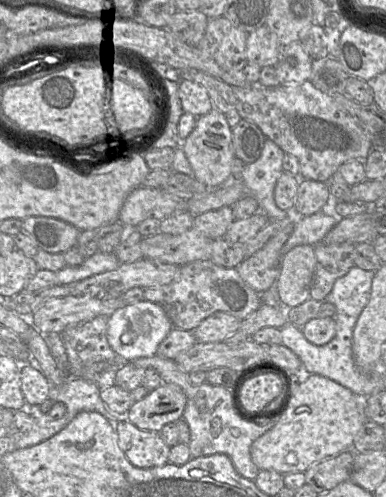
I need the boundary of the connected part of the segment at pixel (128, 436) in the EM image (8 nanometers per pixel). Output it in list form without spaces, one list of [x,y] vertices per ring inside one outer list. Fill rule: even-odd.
[[[125,420],[115,424],[118,444],[131,464],[139,468],[153,468],[169,462],[170,448],[158,432],[139,429]]]

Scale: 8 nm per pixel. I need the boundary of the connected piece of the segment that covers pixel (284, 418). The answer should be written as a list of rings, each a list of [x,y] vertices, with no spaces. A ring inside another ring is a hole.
[[[296,376],[287,409],[279,418],[274,419],[274,425],[251,445],[251,458],[260,470],[275,471],[282,475],[304,473],[321,460],[351,450],[366,421],[366,397],[358,397],[344,386],[323,376]]]

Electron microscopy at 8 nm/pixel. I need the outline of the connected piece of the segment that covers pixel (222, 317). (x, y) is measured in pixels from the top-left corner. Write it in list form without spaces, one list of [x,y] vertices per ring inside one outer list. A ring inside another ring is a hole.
[[[215,312],[208,316],[192,331],[196,341],[204,343],[224,342],[240,329],[241,320],[225,313]]]

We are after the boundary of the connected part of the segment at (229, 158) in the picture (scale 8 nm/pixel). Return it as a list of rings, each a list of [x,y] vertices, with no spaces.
[[[218,110],[197,117],[196,126],[191,134],[175,149],[171,169],[175,172],[192,175],[208,188],[217,188],[232,177],[231,165],[234,159],[232,128],[226,117]]]

